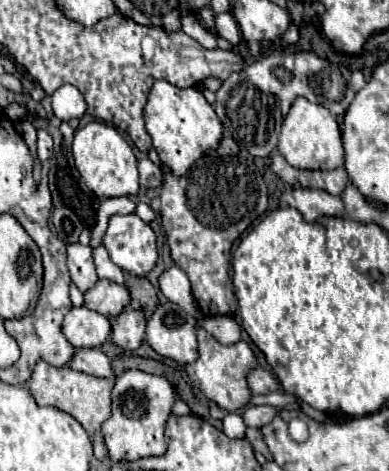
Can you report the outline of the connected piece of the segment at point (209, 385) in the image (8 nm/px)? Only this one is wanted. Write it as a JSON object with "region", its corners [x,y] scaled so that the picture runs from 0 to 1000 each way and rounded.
{"region":[[[509,699],[509,762],[488,775],[478,775],[478,792],[488,800],[488,809],[540,847],[550,851],[560,864],[571,864],[576,873],[607,873],[622,868],[638,847],[643,847],[643,830],[632,817],[632,788],[658,779],[658,754],[643,741],[638,728],[612,724],[602,732],[566,732],[545,711],[535,711],[530,703]]]}

